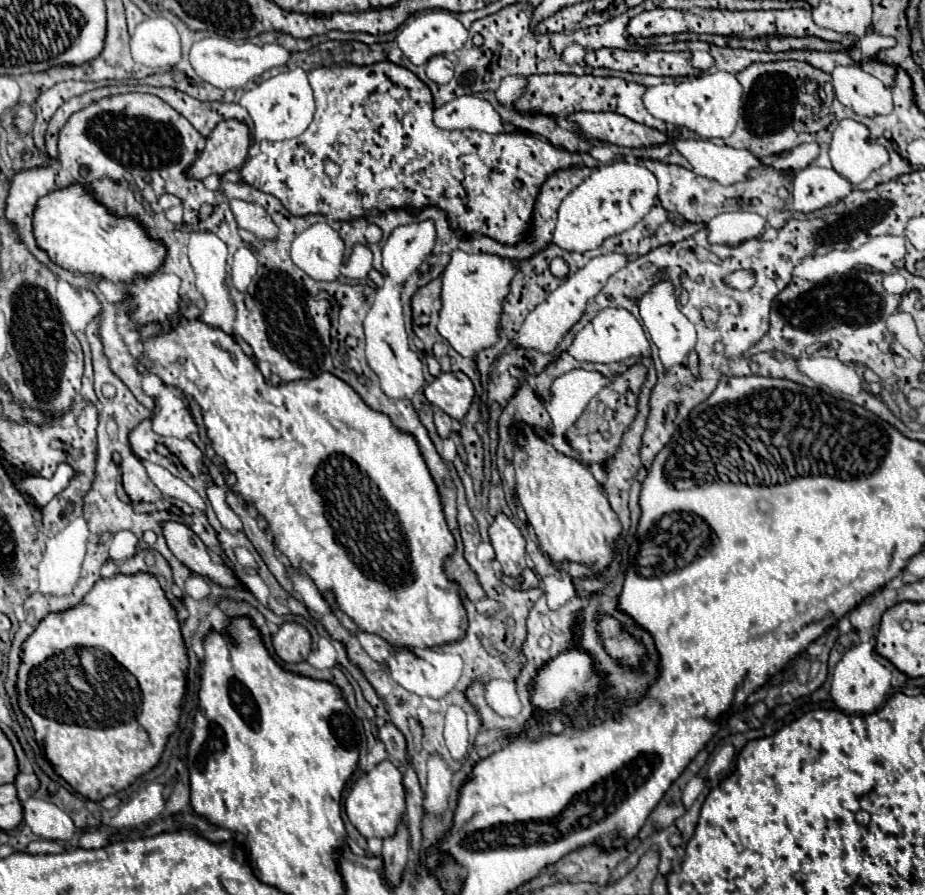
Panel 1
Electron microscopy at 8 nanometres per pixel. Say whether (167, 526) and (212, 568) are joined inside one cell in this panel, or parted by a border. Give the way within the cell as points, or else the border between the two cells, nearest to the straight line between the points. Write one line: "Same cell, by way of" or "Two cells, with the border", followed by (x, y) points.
Same cell, by way of (191, 550)

